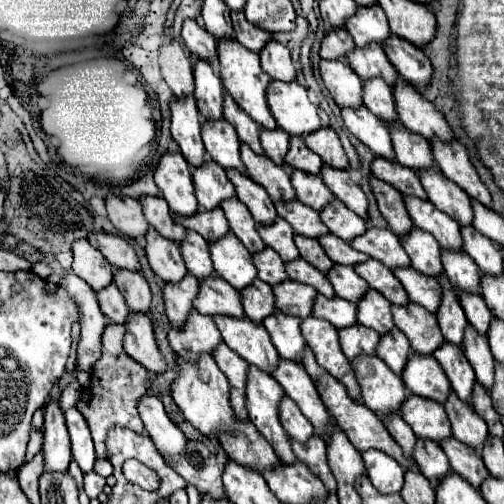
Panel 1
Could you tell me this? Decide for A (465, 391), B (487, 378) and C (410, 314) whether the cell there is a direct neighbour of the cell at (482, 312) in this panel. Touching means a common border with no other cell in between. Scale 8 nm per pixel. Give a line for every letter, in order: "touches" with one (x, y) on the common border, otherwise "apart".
A: apart
B: touches (476, 331)
C: apart

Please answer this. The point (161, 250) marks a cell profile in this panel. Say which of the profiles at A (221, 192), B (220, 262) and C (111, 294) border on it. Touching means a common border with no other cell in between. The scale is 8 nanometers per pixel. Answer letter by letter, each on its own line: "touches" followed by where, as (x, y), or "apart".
A: apart
B: apart
C: apart

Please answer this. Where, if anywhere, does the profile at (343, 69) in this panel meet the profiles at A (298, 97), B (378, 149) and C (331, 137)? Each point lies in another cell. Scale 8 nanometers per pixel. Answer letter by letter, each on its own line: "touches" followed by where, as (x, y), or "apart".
A: apart
B: touches (352, 107)
C: apart

